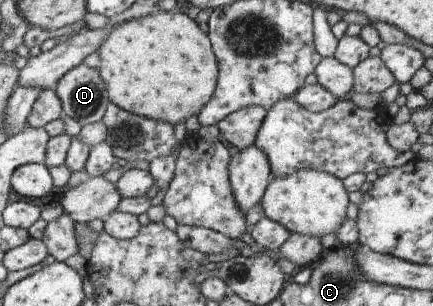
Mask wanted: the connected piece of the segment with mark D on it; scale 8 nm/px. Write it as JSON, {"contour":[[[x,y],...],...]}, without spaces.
{"contour":[[[86,63],[71,68],[54,87],[60,99],[63,115],[78,120],[82,126],[103,120],[111,102],[98,68]]]}

